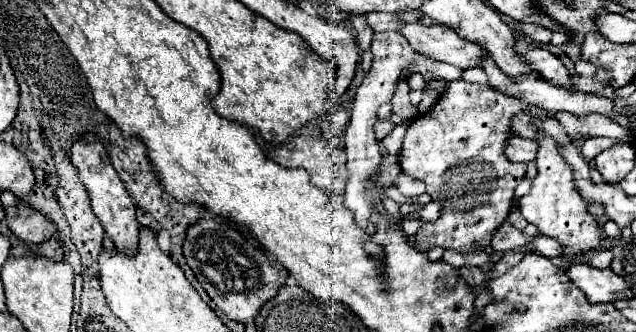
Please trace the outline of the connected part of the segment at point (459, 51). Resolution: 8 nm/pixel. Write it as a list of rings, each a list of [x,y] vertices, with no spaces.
[[[407,24],[401,28],[401,34],[419,54],[425,54],[433,60],[453,64],[459,70],[481,68],[481,58],[485,56],[485,50],[475,42],[459,38],[459,34],[455,34],[447,26]]]

